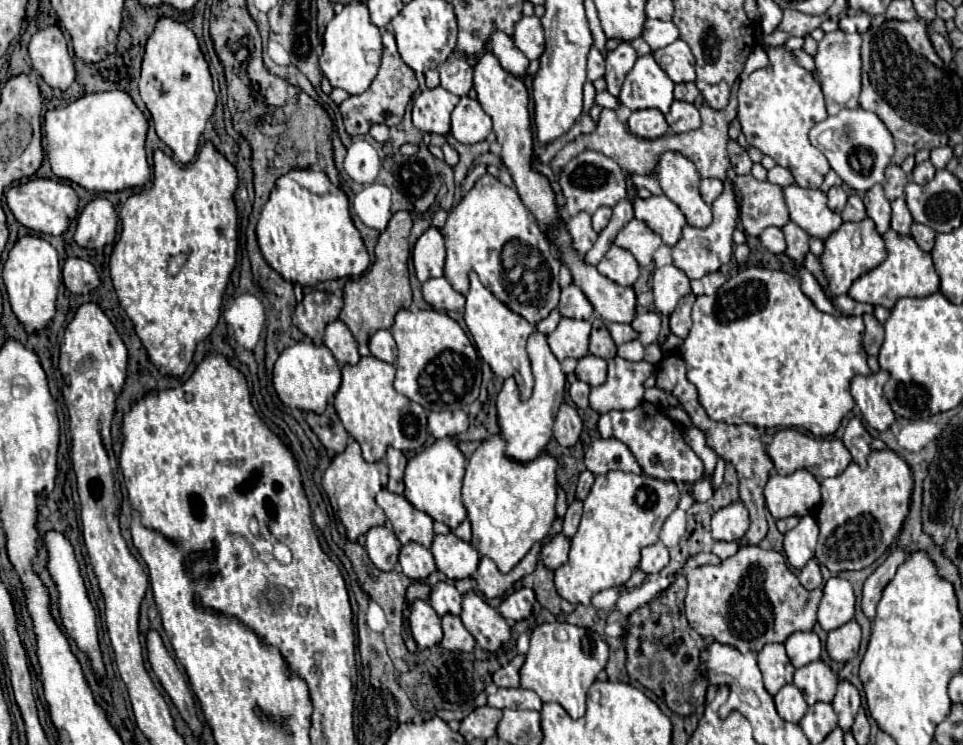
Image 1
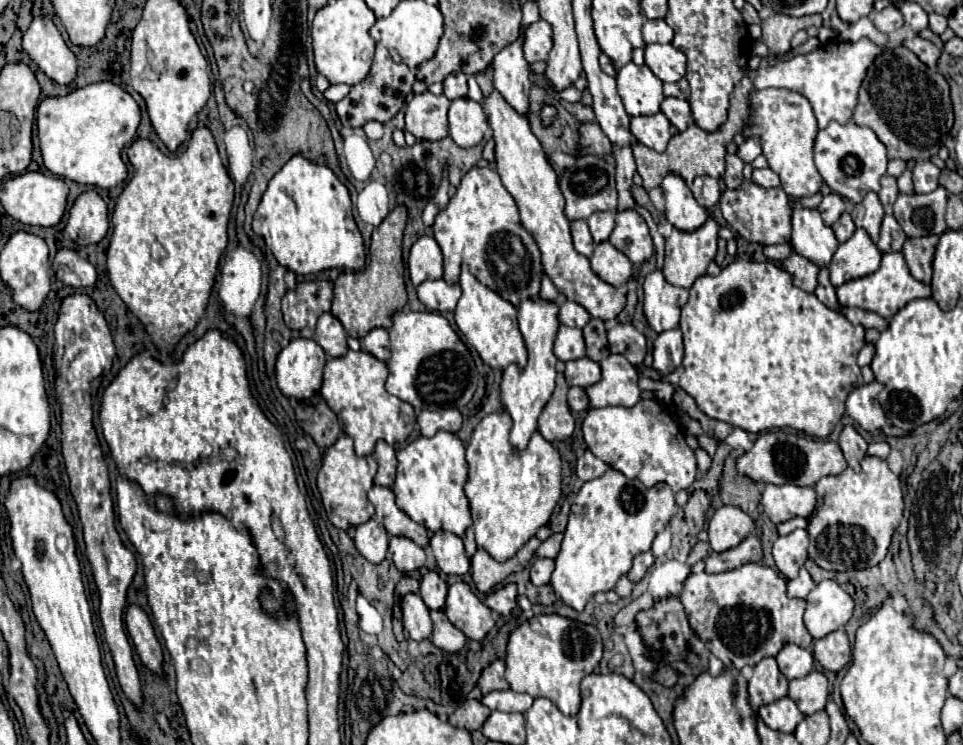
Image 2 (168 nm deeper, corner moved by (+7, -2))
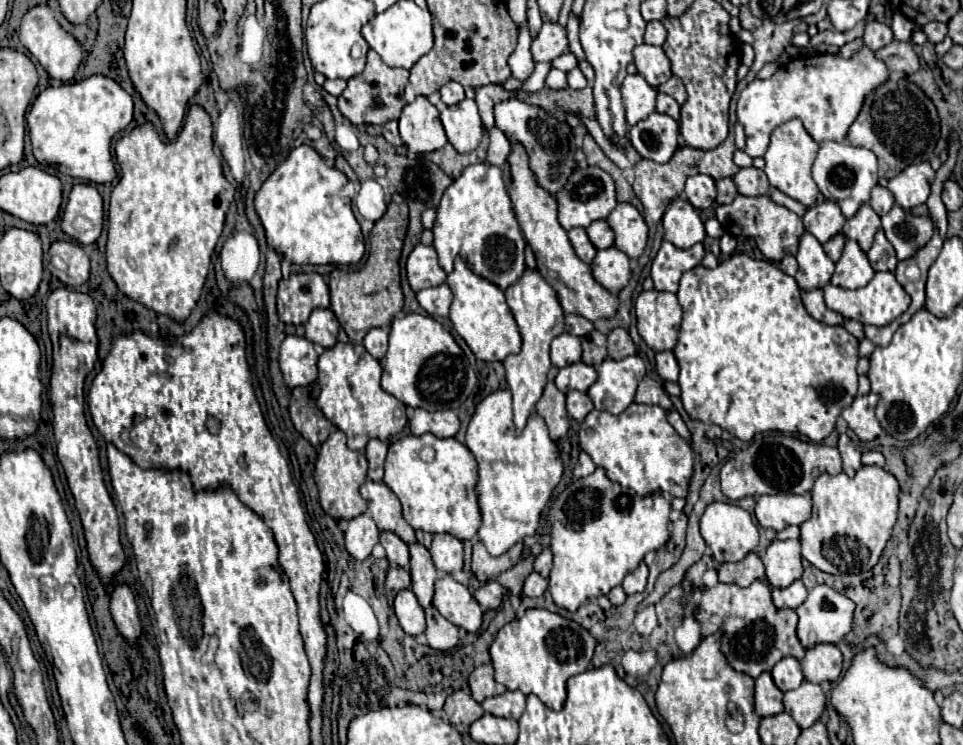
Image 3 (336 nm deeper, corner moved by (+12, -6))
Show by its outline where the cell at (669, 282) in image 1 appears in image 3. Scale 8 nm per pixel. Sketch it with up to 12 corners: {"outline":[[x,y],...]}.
{"outline":[[672,292],[636,298],[638,332],[656,350],[672,350],[682,308]]}

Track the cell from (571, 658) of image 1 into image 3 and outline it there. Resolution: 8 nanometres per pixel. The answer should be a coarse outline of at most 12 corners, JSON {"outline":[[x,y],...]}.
{"outline":[[526,610],[490,646],[496,682],[562,710],[596,640]]}

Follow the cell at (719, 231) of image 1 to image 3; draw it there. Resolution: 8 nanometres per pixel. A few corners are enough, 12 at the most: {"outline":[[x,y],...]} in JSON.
{"outline":[[662,242],[654,262],[656,290],[676,292],[686,270],[696,268],[704,244],[676,248]]}

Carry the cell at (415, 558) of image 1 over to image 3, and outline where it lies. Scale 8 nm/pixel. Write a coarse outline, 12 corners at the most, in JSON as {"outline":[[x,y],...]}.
{"outline":[[392,532],[380,534],[386,558],[392,564],[408,568],[410,552]]}

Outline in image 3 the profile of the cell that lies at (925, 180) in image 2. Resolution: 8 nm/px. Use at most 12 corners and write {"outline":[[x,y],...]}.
{"outline":[[912,164],[890,180],[896,204],[910,210],[928,200],[936,172]]}

